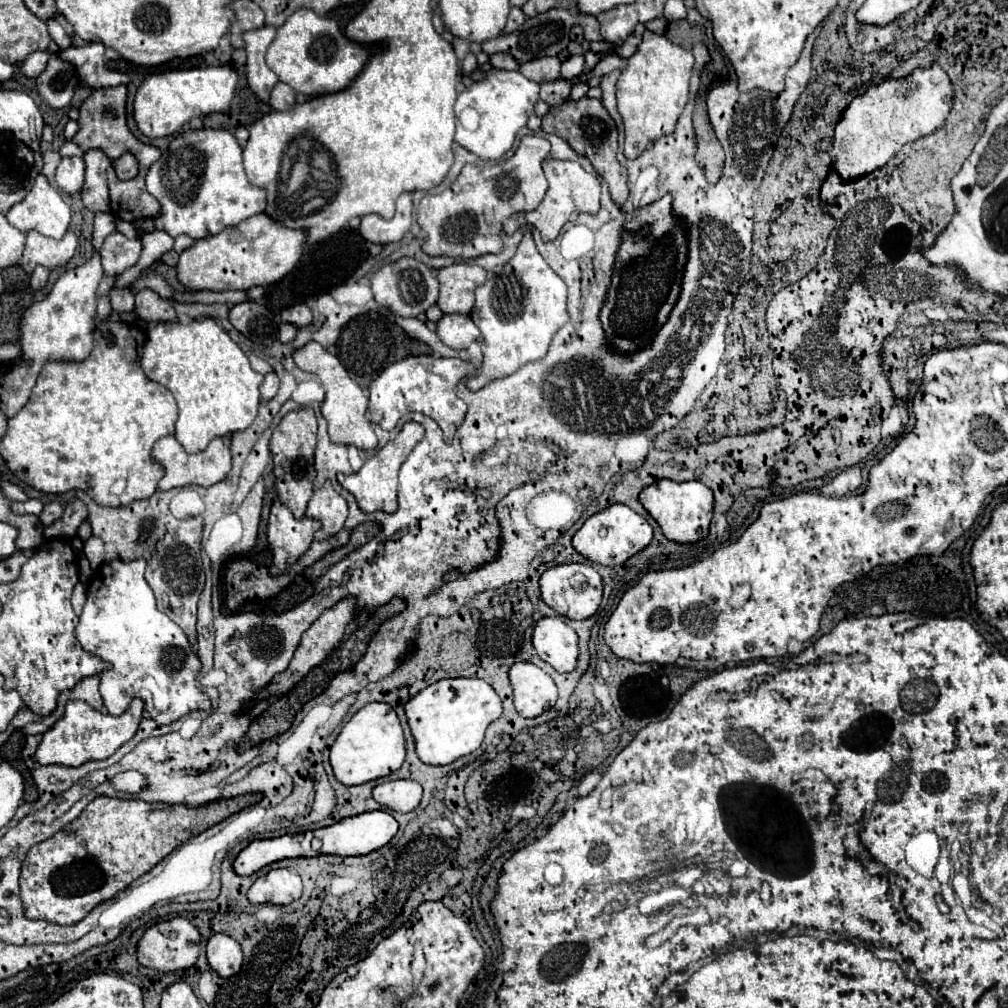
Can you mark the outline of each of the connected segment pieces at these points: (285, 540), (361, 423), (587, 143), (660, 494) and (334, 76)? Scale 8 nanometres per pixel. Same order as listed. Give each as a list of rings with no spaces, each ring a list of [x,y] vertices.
[[[274,501],[268,519],[268,543],[274,555],[270,573],[280,575],[288,565],[296,563],[296,559],[310,547],[316,529],[320,529],[316,519],[294,519],[288,507],[284,507],[280,501]]]
[[[308,341],[304,347],[296,349],[292,353],[296,365],[302,371],[312,371],[320,377],[322,387],[324,387],[324,403],[322,403],[322,415],[328,421],[328,433],[334,443],[344,443],[344,445],[356,445],[358,449],[376,449],[378,439],[372,431],[370,421],[366,419],[366,407],[368,407],[368,397],[360,389],[356,381],[350,379],[338,357],[330,355],[320,343]]]
[[[582,97],[580,101],[564,101],[562,105],[550,107],[550,111],[542,117],[542,131],[554,133],[568,141],[568,145],[578,153],[590,159],[592,167],[598,175],[608,183],[610,197],[614,203],[626,203],[628,199],[628,185],[626,185],[626,169],[616,161],[616,149],[618,149],[618,133],[612,117],[602,107],[600,99],[588,99]]]
[[[662,479],[662,481],[652,483],[640,491],[640,503],[654,517],[654,521],[660,525],[662,533],[670,541],[694,543],[694,541],[700,541],[708,535],[708,527],[710,527],[710,519],[712,519],[712,507],[714,507],[714,495],[700,481],[676,483],[670,479]]]
[[[310,9],[294,11],[288,21],[278,27],[274,41],[266,51],[268,67],[288,83],[294,91],[316,97],[346,89],[362,71],[370,57],[370,47],[358,45],[342,35],[338,23],[330,17],[320,17]]]

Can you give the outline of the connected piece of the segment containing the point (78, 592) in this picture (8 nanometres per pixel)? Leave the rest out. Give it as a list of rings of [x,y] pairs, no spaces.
[[[80,581],[80,583],[74,587],[74,591],[72,591],[72,607],[74,607],[76,615],[82,613],[84,601],[86,601],[86,585]]]

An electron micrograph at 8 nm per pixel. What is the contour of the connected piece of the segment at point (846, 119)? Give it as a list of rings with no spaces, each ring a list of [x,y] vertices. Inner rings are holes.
[[[938,63],[918,67],[908,77],[884,79],[868,87],[864,95],[854,97],[836,123],[830,149],[832,169],[848,183],[884,167],[906,143],[938,131],[952,109],[952,101],[954,87]]]

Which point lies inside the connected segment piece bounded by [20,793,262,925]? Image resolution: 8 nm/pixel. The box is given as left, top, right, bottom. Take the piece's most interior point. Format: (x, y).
(114, 841)

